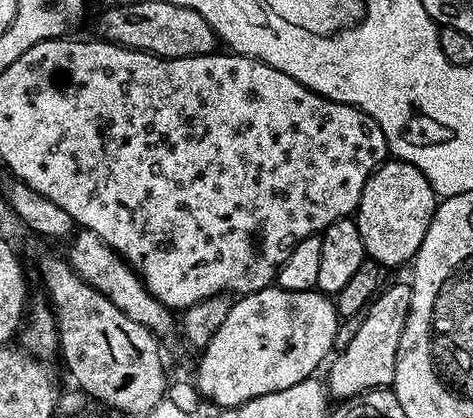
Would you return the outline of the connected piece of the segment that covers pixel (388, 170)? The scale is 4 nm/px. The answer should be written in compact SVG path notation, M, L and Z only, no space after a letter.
M388 160L377 166L373 173L365 180L363 195L359 201L359 208L353 217L357 228L361 232L361 240L367 249L367 258L378 262L380 267L403 266L414 259L421 248L421 240L425 240L425 232L429 232L429 224L435 215L437 195L435 189L425 180L425 176L413 164Z

